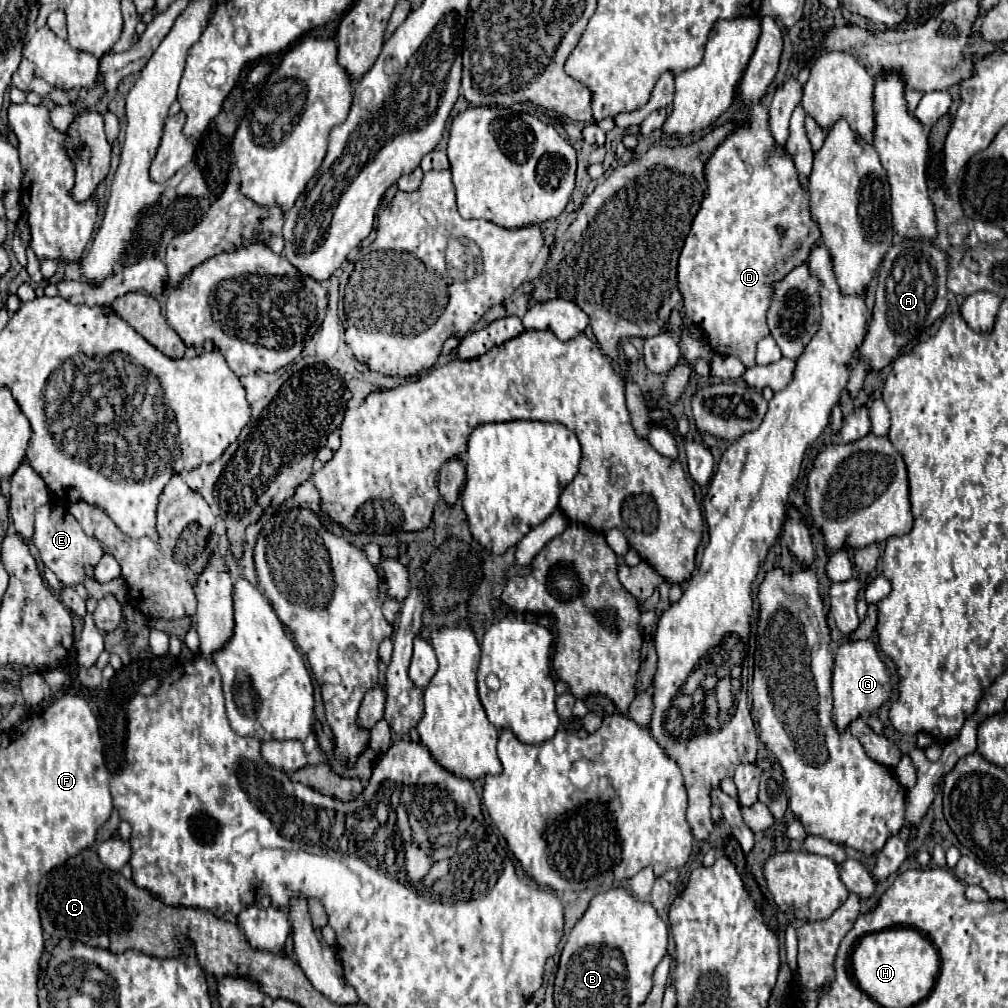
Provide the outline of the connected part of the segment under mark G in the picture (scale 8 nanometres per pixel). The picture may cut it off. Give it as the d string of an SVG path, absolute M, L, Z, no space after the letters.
M851 640L843 642L835 654L833 668L833 718L839 730L847 728L847 722L879 710L891 696L891 674L881 660L875 644L871 640Z

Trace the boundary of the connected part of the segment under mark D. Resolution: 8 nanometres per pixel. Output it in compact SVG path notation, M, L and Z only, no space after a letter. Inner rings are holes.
M761 18L757 48L737 86L743 120L705 162L705 198L693 218L677 266L685 316L703 330L715 352L737 356L747 368L755 364L757 342L769 336L765 318L769 302L773 302L773 282L805 264L821 236L793 158L777 146L769 130L769 108L761 102L777 74L781 52L781 30L773 18ZM779 226L785 228L785 234L779 232Z

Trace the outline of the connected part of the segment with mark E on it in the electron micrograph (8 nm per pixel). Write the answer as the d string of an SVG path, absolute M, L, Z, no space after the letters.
M53 502L41 506L41 510L37 510L37 514L35 514L33 544L37 546L45 568L49 568L63 586L71 586L71 588L83 584L83 580L87 576L85 566L95 568L97 562L101 560L101 556L105 554L101 542L97 542L95 538L89 538L63 504L53 504Z

